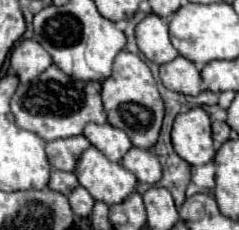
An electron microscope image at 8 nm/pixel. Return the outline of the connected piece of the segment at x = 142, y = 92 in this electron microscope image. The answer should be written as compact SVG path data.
M122 50L116 56L112 74L102 82L102 102L108 122L116 128L122 128L136 148L152 148L156 144L164 118L164 102L150 68L140 60L140 56L128 50Z

